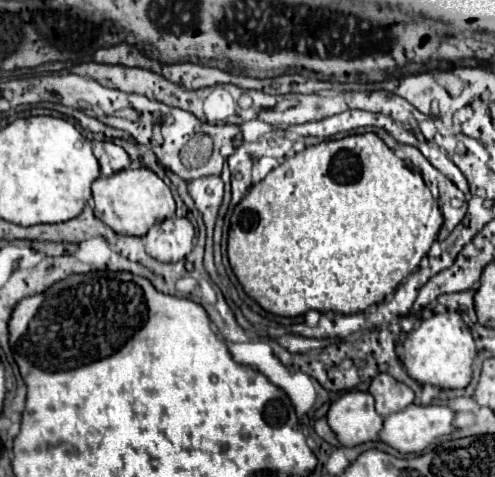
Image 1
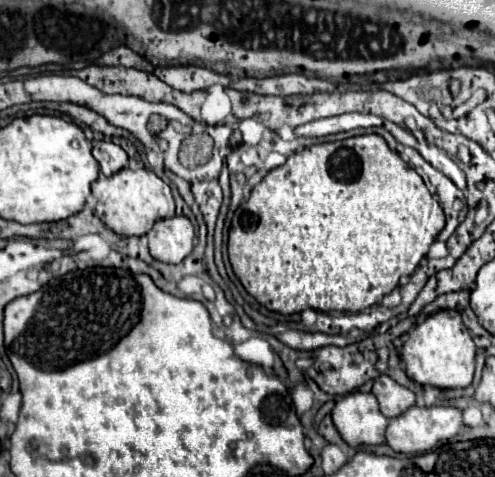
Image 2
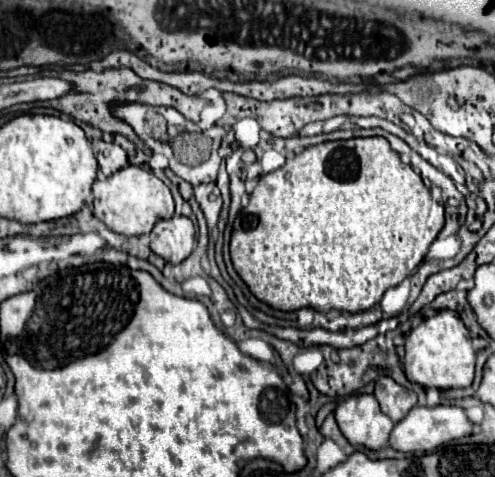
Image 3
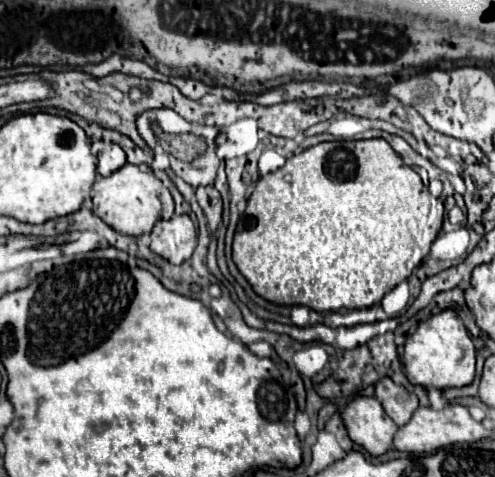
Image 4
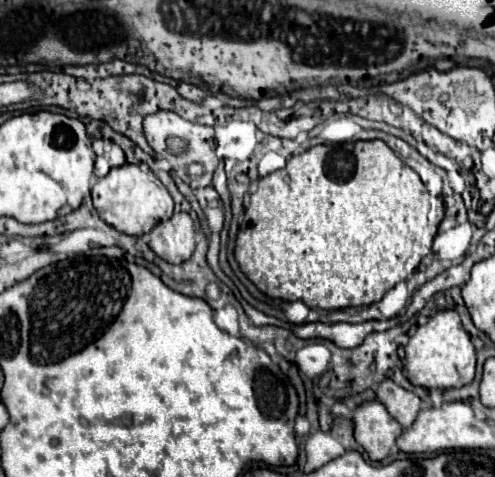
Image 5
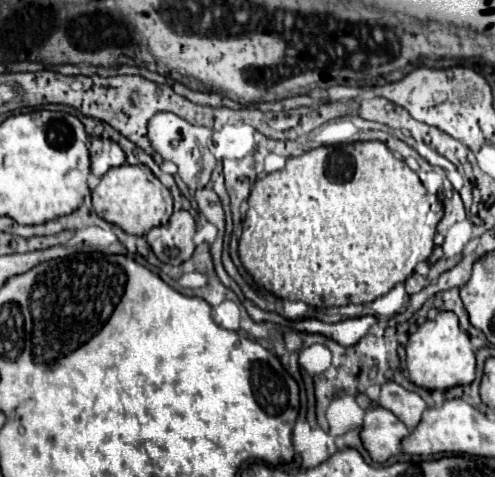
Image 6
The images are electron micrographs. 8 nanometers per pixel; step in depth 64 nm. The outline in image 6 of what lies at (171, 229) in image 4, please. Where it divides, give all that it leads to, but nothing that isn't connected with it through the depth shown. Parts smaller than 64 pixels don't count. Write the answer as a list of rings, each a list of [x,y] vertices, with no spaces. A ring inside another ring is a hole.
[[[178,210],[164,226],[152,228],[146,238],[158,260],[166,264],[182,264],[194,254],[194,218],[186,210]]]

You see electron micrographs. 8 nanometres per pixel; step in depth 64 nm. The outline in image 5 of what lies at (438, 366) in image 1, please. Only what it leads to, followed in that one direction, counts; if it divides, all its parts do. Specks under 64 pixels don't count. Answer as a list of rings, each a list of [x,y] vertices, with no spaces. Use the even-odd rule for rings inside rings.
[[[442,310],[416,330],[416,334],[406,344],[404,368],[408,372],[408,380],[414,386],[422,386],[428,390],[430,388],[440,388],[440,390],[460,388],[474,380],[476,350],[470,340],[470,334],[462,328],[458,312]]]

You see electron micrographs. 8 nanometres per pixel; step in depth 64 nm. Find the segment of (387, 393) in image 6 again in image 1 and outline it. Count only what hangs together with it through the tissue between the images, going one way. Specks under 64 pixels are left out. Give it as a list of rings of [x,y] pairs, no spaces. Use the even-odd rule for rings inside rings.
[[[378,374],[370,384],[370,394],[376,400],[376,412],[380,416],[400,412],[414,402],[414,392],[390,374]]]

